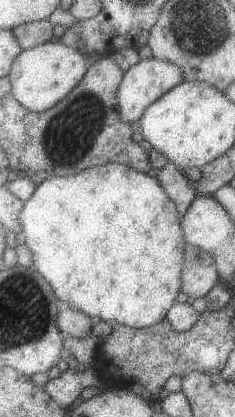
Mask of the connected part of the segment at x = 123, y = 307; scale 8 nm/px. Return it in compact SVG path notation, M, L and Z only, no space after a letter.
M110 163L94 167L76 176L54 177L44 184L39 185L38 190L26 203L21 216L25 232L26 244L34 256L34 267L38 268L52 283L58 296L64 302L76 307L79 311L89 314L94 320L114 321L137 329L153 327L169 318L170 311L178 304L178 298L183 291L185 278L185 250L188 242L183 229L183 217L179 204L172 198L159 176L150 176L134 167L122 163Z

